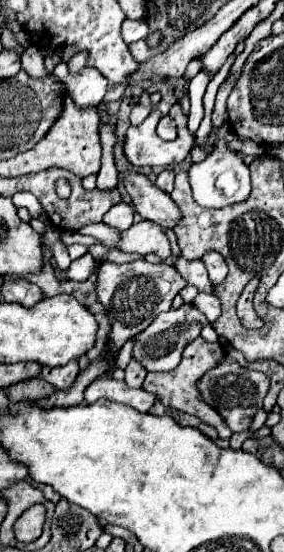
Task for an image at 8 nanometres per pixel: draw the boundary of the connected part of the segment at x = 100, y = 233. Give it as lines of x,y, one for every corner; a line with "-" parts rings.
105,223
87,225
87,227
81,229
81,233
83,233
83,235
91,235
91,237
95,237
105,249
117,249
117,243
119,243
119,239
121,239
119,229
109,227
109,225
105,225

